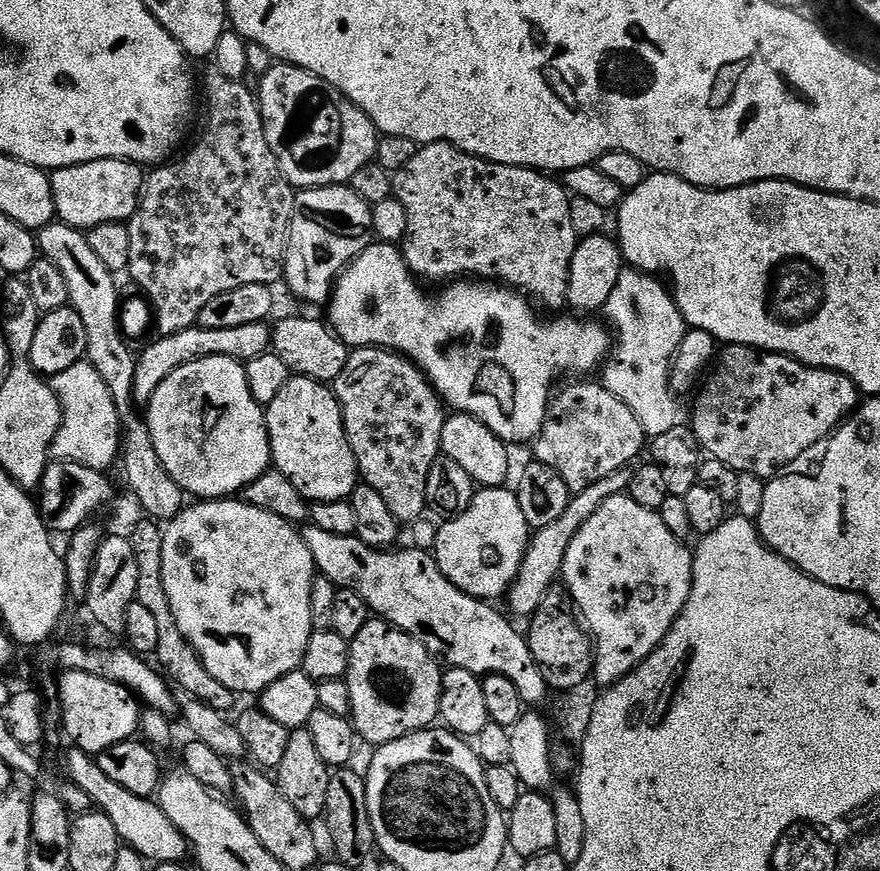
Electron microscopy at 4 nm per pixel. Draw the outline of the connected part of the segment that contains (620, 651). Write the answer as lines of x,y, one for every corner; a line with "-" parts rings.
628,495
606,498
590,522
574,534
566,562
562,584
594,645
594,680
600,686
617,684
638,667
666,638
670,626
686,606
692,589
692,552
662,522
659,512
638,506

